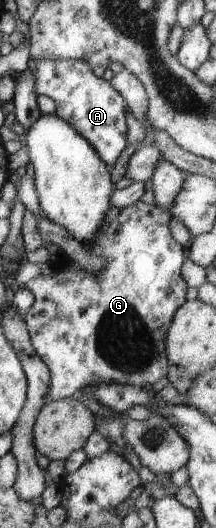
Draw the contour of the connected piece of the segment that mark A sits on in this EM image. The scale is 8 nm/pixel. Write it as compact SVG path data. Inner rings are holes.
M36 60L35 92L46 95L56 103L57 116L86 138L106 165L115 164L126 148L126 106L122 96L106 80L97 78L92 66L82 60Z

